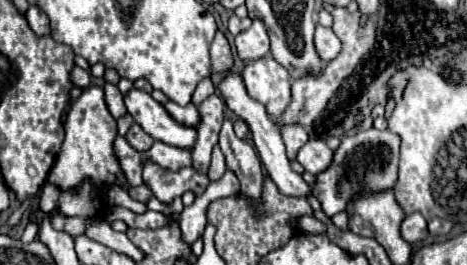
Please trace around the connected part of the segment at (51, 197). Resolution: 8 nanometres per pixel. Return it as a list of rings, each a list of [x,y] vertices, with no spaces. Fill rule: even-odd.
[[[45,186],[43,190],[41,190],[41,196],[39,196],[39,208],[41,208],[41,212],[51,212],[51,210],[55,210],[57,208],[57,198],[59,198],[59,190],[55,188],[55,186]]]

